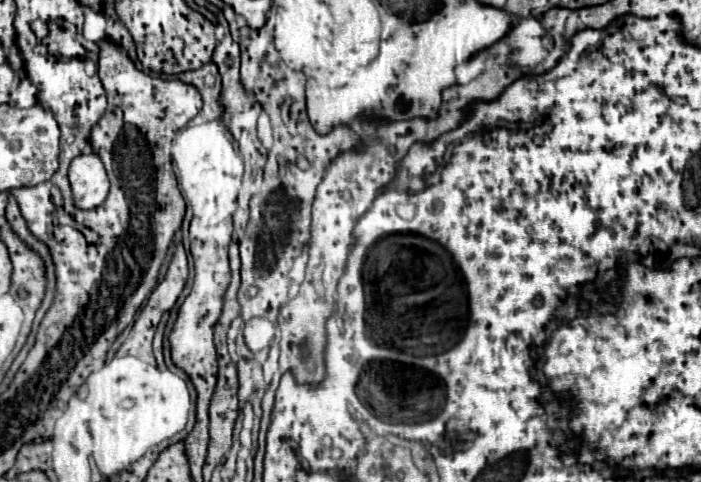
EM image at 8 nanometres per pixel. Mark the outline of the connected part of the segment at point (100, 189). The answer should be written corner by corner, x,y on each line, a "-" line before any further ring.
94,152
72,160
68,168
68,178
76,208
90,210
106,200
110,184
102,160

